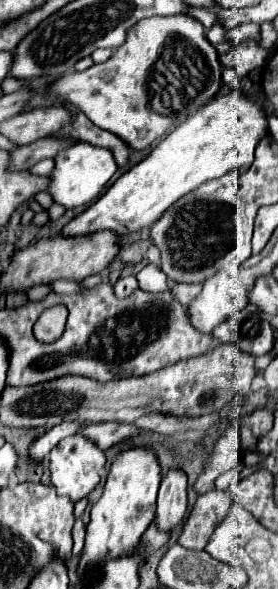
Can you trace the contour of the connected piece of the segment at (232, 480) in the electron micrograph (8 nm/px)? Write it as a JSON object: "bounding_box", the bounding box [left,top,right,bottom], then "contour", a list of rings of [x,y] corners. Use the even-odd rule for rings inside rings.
{"bounding_box":[215,459,244,489],"contour":[[[243,459],[239,460],[239,465],[235,467],[235,469],[229,469],[227,473],[221,473],[217,479],[215,479],[215,487],[217,489],[223,489],[223,487],[229,487],[229,485],[235,485],[237,481],[239,481],[239,471],[243,469],[244,467],[244,461]]]}

